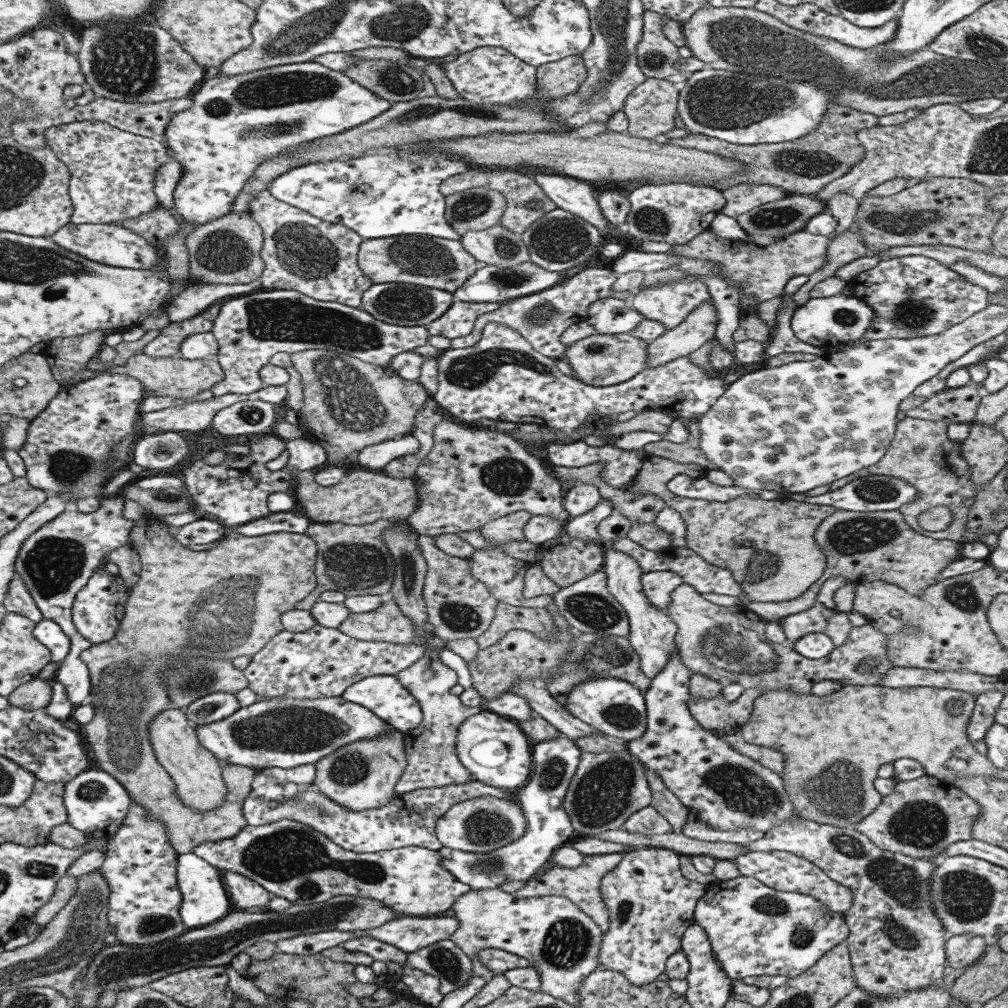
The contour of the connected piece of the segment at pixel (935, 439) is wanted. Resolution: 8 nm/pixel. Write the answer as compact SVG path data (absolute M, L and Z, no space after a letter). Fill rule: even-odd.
M905 417L897 422L895 437L887 448L886 454L877 464L862 468L864 476L884 475L907 482L917 490L917 497L899 510L912 530L938 539L948 538L959 543L964 542L967 513L973 503L975 484L970 480L970 466L961 455L962 440L951 441L947 434L946 420L920 420ZM932 506L947 506L953 515L953 521L943 531L925 531L918 525L918 515Z

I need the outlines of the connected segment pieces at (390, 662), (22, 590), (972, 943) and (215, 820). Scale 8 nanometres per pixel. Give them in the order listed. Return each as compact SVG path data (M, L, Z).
M316 623L306 632L282 631L275 634L268 644L264 645L251 657L249 665L243 670L248 679L248 688L263 699L268 698L298 698L304 700L322 697L338 697L351 684L369 676L395 675L405 668L413 666L417 660L423 658L428 647L426 644L394 644L387 642L374 642L356 640L337 628L328 628Z
M17 574L9 582L4 607L7 613L25 616L33 620L34 624L43 619L43 614L37 608L35 600L31 597L23 580Z
M959 934L946 942L947 966L962 970L974 964L986 951L989 939L973 934Z
M108 738L98 742L92 750L94 754L93 762L98 764L103 771L110 773L118 782L129 792L129 797L132 803L138 803L140 807L146 809L148 817L160 821L164 828L166 828L166 835L170 845L174 847L174 851L180 854L190 854L194 848L198 848L204 842L218 842L218 840L228 840L238 836L238 832L248 826L248 822L244 819L244 799L248 793L252 792L252 782L254 782L254 774L256 770L243 767L237 764L230 764L222 769L222 780L227 788L227 793L224 804L220 808L208 810L208 812L196 812L196 809L184 806L184 801L178 796L176 792L175 782L171 776L166 772L166 769L158 763L158 774L148 774L152 772L152 768L156 766L157 758L152 754L153 748L151 744L142 744L144 746L144 756L140 756L140 762L134 770L126 768L126 766L118 766L112 762L110 758L110 748L108 748Z

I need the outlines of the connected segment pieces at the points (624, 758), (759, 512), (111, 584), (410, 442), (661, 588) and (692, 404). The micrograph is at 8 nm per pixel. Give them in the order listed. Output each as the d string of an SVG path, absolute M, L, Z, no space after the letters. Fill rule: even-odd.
M614 750L583 752L563 798L564 809L576 835L596 836L618 830L632 814L651 806L652 791L646 771L646 767L628 750L619 753Z
M650 451L644 458L643 463L644 468L639 475L640 479L634 481L629 486L629 491L633 492L633 494L653 494L654 496L662 499L666 507L673 508L676 512L679 512L687 526L685 536L687 548L693 550L693 552L696 552L696 554L698 554L698 556L701 556L706 562L720 566L722 568L727 568L728 570L732 571L733 577L741 584L743 592L741 593L740 601L745 607L752 602L786 602L798 598L799 596L802 596L802 594L804 594L806 590L808 590L808 587L811 584L814 584L814 582L816 582L822 576L822 573L824 572L824 569L827 565L826 555L825 552L820 548L820 545L817 543L814 535L816 534L818 525L824 519L828 518L828 516L834 514L834 511L836 509L834 509L833 506L810 504L809 502L798 502L797 500L792 499L784 502L780 501L778 498L774 500L762 500L753 498L752 496L739 496L734 500L729 500L726 502L684 498L682 496L676 496L675 494L672 494L672 492L670 492L670 489L667 487L667 482L669 480L672 480L674 476L678 476L678 474L684 474L685 472L691 473L691 475L698 476L702 472L699 466L696 466L696 464L680 464L680 462L676 462L676 460L668 460L668 458L664 457L660 458L660 456L654 456Z
M104 566L90 577L88 584L81 588L75 596L72 608L72 620L78 632L86 637L93 645L97 645L114 638L123 619L130 588L124 584L119 575L112 575L105 571Z
M412 434L365 446L363 449L359 449L358 460L356 460L357 469L383 470L388 463L401 456L418 453L419 448L419 440Z
M656 571L642 573L641 583L652 606L656 606L660 612L668 615L671 592L683 582L677 572Z
M488 324L482 332L482 339L474 344L474 347L444 350L438 354L437 363L438 390L430 398L434 399L440 409L453 420L466 424L478 423L482 418L489 418L498 421L501 426L538 424L555 428L554 432L548 431L543 434L547 442L571 440L577 428L584 425L585 420L606 418L610 414L622 412L632 411L640 414L644 411L662 411L672 416L674 421L698 420L724 395L729 384L738 380L736 374L706 372L682 356L656 368L648 367L630 380L614 386L590 386L578 377L562 374L558 369L557 360L538 353L518 332L504 324Z

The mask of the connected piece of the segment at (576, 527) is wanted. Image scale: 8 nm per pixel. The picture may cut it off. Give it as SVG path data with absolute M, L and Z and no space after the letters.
M602 498L590 512L582 516L571 517L571 519L566 522L565 532L572 538L593 540L601 544L603 541L598 534L598 525L602 522L602 519L610 516L613 512L611 502Z

